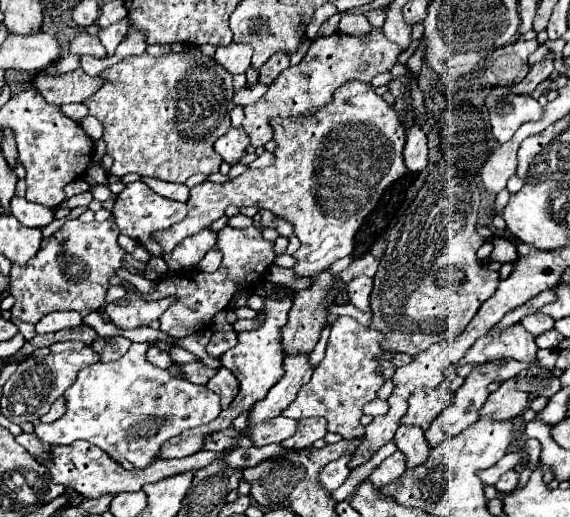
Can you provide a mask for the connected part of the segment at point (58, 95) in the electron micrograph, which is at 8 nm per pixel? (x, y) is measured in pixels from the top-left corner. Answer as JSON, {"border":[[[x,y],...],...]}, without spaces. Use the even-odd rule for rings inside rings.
{"border":[[[75,70],[61,76],[35,76],[35,88],[49,104],[55,106],[63,106],[69,102],[85,102],[101,88],[101,84],[103,80],[99,76],[91,78],[83,70]]]}

